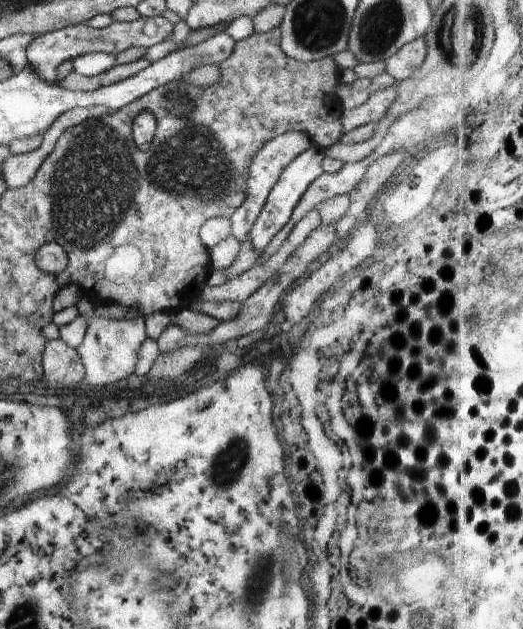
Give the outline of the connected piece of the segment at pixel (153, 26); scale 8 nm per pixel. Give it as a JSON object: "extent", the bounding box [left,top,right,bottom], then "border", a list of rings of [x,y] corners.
{"extent":[26,16,174,83],"border":[[[162,16],[151,18],[139,17],[132,22],[112,22],[105,28],[93,28],[88,25],[76,24],[66,26],[53,32],[36,37],[28,49],[26,49],[28,65],[36,71],[38,77],[42,77],[46,83],[59,83],[56,81],[56,69],[60,67],[63,61],[73,60],[81,55],[91,53],[108,53],[115,55],[125,51],[130,47],[139,47],[140,45],[149,48],[156,45],[170,36],[174,31],[174,24],[166,21]]]}

